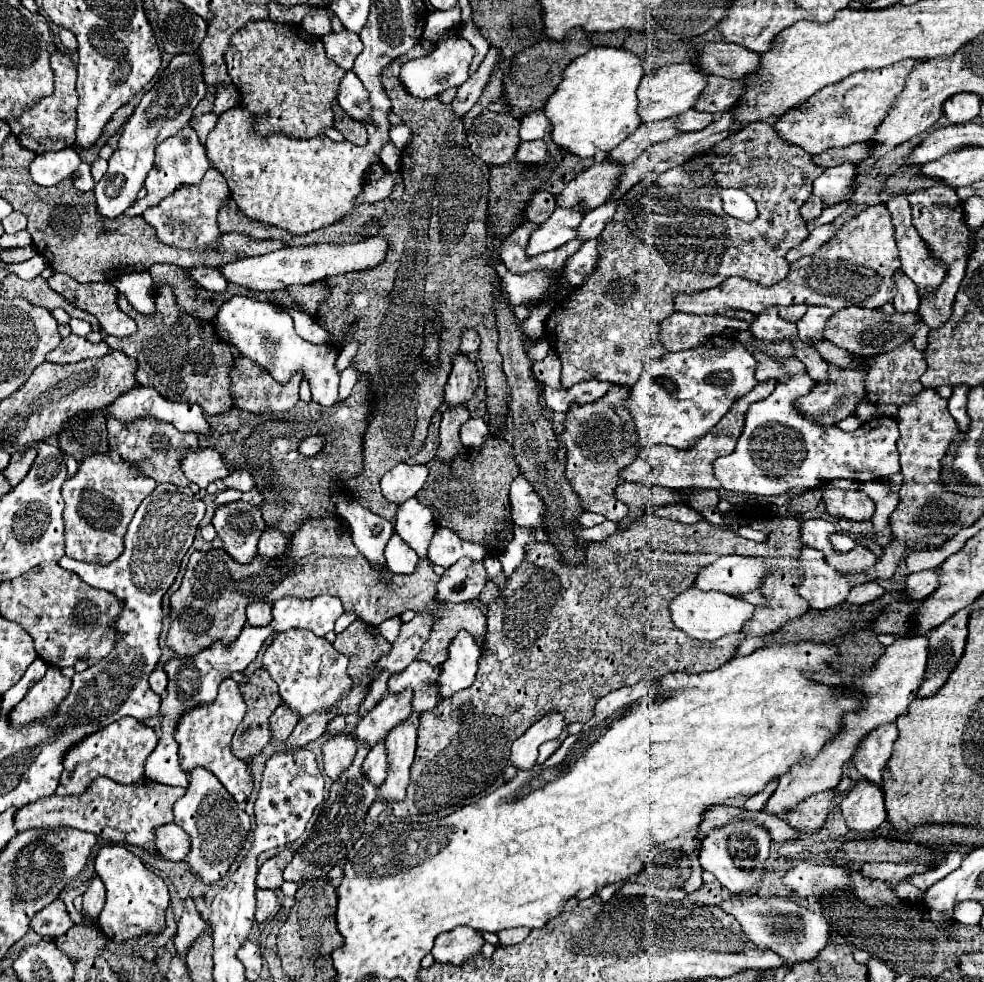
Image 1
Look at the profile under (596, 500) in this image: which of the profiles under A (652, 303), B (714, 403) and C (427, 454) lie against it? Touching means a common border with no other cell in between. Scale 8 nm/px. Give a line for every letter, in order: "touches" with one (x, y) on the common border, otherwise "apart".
A: touches (620, 385)
B: touches (630, 418)
C: apart

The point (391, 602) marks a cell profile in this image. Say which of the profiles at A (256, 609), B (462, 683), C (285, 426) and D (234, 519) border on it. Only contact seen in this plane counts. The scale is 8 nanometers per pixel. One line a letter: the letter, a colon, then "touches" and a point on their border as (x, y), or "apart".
A: touches (253, 602)
B: touches (454, 637)
C: touches (301, 523)
D: touches (235, 558)

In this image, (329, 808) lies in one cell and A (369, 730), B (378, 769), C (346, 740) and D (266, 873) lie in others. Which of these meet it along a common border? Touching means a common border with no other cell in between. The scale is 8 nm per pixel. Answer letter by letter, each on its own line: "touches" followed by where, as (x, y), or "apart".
A: touches (363, 743)
B: touches (365, 773)
C: touches (349, 764)
D: touches (285, 867)

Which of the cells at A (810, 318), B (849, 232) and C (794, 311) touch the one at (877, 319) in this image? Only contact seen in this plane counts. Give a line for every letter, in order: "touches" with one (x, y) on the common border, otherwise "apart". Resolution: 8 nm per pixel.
A: touches (824, 325)
B: touches (858, 306)
C: apart

